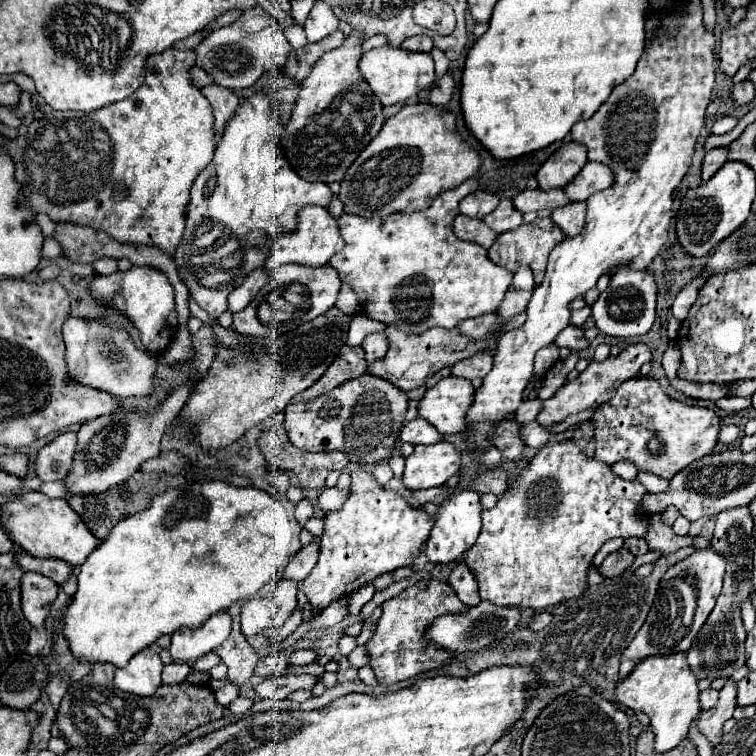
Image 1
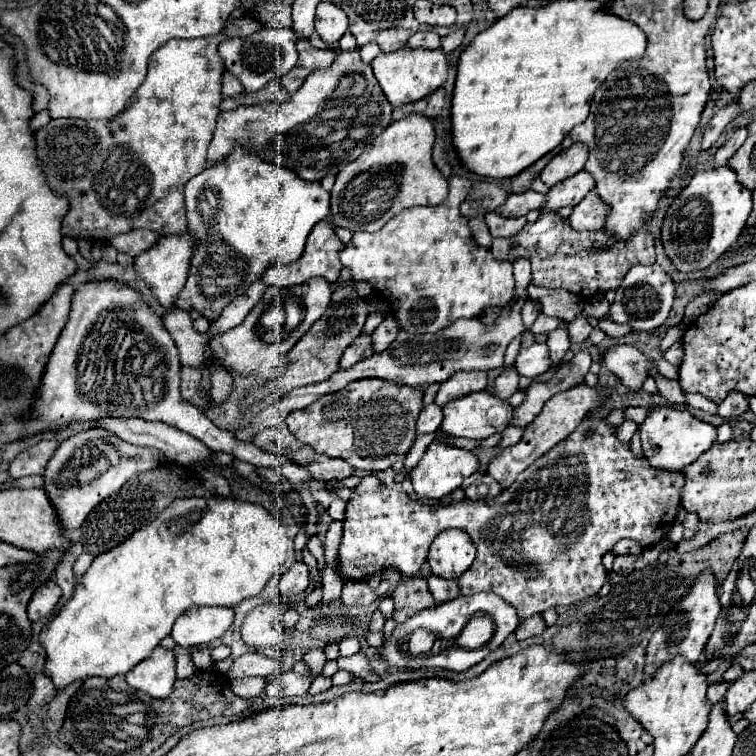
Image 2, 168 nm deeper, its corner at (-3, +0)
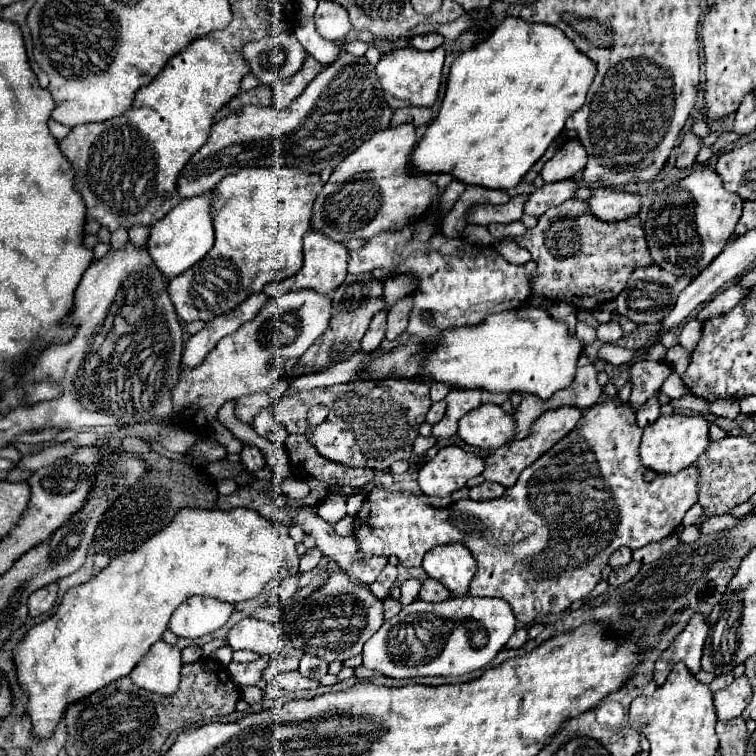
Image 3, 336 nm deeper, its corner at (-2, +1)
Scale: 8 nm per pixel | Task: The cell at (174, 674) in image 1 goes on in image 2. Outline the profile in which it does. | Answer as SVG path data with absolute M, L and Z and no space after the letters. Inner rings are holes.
M183 654L183 656L177 656L177 678L183 680L183 678L189 678L193 676L195 668L193 668L193 662L189 658L189 654Z

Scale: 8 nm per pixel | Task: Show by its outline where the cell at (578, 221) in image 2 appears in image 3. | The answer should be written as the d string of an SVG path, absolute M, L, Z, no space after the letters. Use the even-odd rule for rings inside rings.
M594 189L588 199L590 211L602 221L620 221L640 211L640 195L618 189Z

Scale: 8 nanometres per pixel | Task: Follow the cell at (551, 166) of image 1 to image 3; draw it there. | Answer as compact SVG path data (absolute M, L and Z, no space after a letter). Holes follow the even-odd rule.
M570 139L564 147L544 165L542 177L544 183L556 183L564 179L572 179L586 165L586 149L578 139Z

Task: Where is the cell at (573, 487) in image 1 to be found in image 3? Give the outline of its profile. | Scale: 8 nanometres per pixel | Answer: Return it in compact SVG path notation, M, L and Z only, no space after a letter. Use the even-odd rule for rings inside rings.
M618 397L616 399L608 399L604 403L598 403L590 409L586 409L582 413L582 419L578 421L578 425L564 437L560 439L560 443L556 443L548 453L544 453L538 461L534 461L528 469L524 469L524 473L520 475L520 479L516 481L514 487L506 489L506 493L500 497L500 499L490 499L490 501L472 501L472 499L462 499L462 501L456 501L452 503L450 507L432 507L428 505L426 501L422 501L418 495L412 495L412 493L402 493L402 491L386 491L382 487L374 487L370 491L370 495L366 497L364 505L362 505L362 511L356 515L356 525L354 525L354 537L358 539L360 543L360 549L362 553L366 555L396 555L400 565L404 567L418 567L422 563L422 557L436 545L444 545L444 543L462 543L464 547L468 547L472 553L474 553L474 559L478 563L478 571L472 579L472 585L470 585L470 595L476 595L476 597L498 597L498 599L504 599L508 601L508 605L512 607L514 611L514 617L518 621L522 621L524 625L532 625L536 623L538 619L550 615L550 613L560 613L564 611L566 607L570 607L574 601L590 595L590 591L596 587L596 583L602 579L600 577L600 571L602 567L608 563L608 557L620 549L620 547L628 547L628 549L640 549L648 543L656 543L656 541L662 541L664 537L672 535L672 531L682 523L684 519L684 513L698 501L698 467L692 465L676 475L658 475L656 473L656 479L654 481L644 481L644 467L640 465L640 457L638 457L638 445L640 445L640 435L642 435L642 429L638 427L636 423L636 413L632 411L630 403L626 401L620 401Z

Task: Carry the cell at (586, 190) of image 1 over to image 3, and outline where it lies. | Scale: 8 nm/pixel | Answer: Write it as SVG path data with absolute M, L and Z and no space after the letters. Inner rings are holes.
M568 179L568 181L560 181L560 183L550 183L550 185L544 185L540 189L536 189L526 205L524 205L524 213L526 215L534 215L534 217L540 217L542 213L546 213L546 209L554 207L554 205L560 205L564 201L568 201L570 197L576 195L576 183L574 179Z

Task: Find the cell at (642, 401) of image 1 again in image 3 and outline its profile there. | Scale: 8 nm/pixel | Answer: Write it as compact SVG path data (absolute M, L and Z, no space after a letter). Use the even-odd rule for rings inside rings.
M660 415L660 419L644 429L642 443L640 443L640 461L644 467L662 473L674 475L690 465L706 451L710 443L708 437L708 421L702 415Z

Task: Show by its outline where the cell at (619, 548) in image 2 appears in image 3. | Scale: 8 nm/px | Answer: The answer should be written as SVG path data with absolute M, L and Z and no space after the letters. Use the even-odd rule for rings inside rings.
M622 547L622 549L618 549L618 551L612 553L608 565L610 565L612 569L616 569L616 567L622 567L622 565L628 565L630 561L632 561L632 551L630 551L628 547Z

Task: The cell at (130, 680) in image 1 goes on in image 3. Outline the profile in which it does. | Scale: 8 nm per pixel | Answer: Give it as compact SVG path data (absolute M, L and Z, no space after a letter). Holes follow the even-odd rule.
M156 641L142 661L132 669L130 679L152 693L176 693L180 683L180 649L166 641Z

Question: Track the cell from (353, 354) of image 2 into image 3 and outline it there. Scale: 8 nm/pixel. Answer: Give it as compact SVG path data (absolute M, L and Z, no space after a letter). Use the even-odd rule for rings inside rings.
M382 309L374 315L374 319L362 339L362 351L372 351L382 343L384 333L386 333L386 317L388 317L388 309Z

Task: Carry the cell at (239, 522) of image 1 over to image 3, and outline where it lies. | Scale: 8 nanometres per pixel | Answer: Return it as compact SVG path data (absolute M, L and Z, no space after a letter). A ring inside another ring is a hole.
M182 509L166 529L150 537L142 547L112 559L110 565L88 583L72 587L62 597L56 613L32 627L14 647L12 659L16 665L16 679L20 689L28 695L24 715L32 721L32 737L48 739L68 705L128 675L162 637L168 629L170 615L188 597L208 595L232 605L248 601L254 599L268 581L296 574L299 560L295 545L284 546L276 535L276 525L252 509Z

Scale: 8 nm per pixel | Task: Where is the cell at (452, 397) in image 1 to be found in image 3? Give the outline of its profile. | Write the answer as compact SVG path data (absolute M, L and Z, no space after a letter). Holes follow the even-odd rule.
M480 405L460 419L458 435L466 445L494 451L500 445L514 441L516 421L498 405Z

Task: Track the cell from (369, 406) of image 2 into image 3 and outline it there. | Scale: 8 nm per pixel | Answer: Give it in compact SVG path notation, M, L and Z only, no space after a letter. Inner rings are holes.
M386 379L386 381L350 381L344 385L332 385L324 389L310 389L310 391L286 391L274 407L274 417L280 425L286 427L288 433L302 433L308 441L318 449L318 453L334 463L342 463L348 467L378 467L388 469L398 459L412 457L412 443L418 437L418 427L424 423L426 413L432 405L430 401L430 385L406 379ZM312 405L326 405L330 409L328 417L314 427L310 433L304 433L304 417Z

